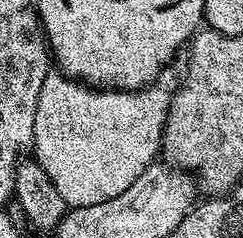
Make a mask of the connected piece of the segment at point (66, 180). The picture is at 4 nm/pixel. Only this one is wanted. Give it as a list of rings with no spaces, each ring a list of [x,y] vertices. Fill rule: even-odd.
[[[51,68],[47,72],[47,76],[43,76],[43,88],[39,88],[39,104],[35,104],[35,128],[33,129],[31,150],[32,153],[37,153],[34,154],[35,161],[47,172],[47,176],[51,176],[51,182],[55,184],[55,188],[59,188],[59,196],[63,196],[66,207],[72,208],[75,206],[103,204],[107,200],[111,200],[115,196],[127,192],[127,188],[131,188],[131,184],[135,184],[135,180],[139,180],[141,173],[151,163],[158,161],[161,154],[161,137],[165,131],[170,97],[170,91],[168,89],[165,91],[161,87],[161,84],[146,86],[143,90],[102,90],[87,86],[83,82],[76,82],[76,80],[67,77],[66,74],[62,74],[56,68]]]

